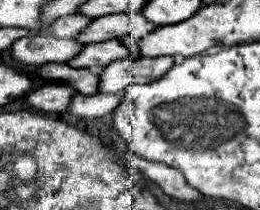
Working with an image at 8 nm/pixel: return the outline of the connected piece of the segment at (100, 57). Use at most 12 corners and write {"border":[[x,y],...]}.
{"border":[[119,40],[87,44],[67,64],[101,70],[117,58],[135,56]]}

